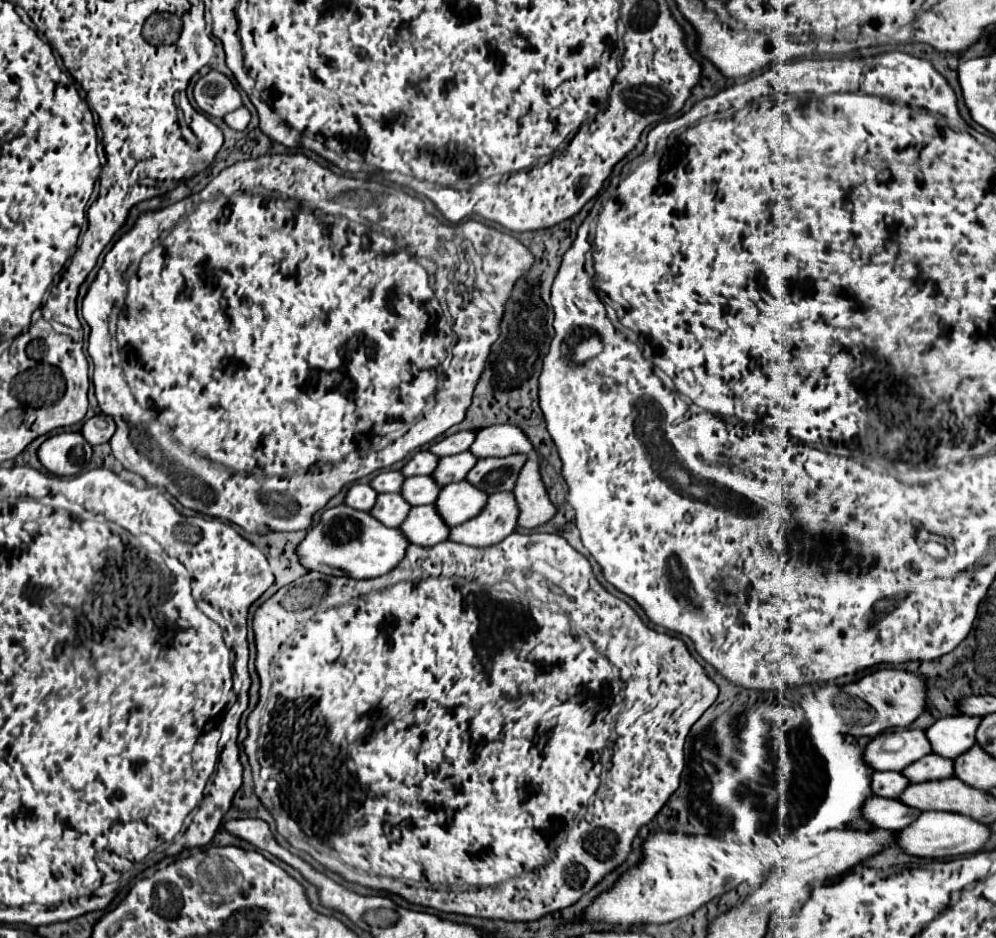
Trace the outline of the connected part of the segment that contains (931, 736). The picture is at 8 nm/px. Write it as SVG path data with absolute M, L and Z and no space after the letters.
M966 715L938 719L932 727L926 729L928 741L932 743L932 753L944 755L946 759L956 759L976 743L974 733L978 723L980 717Z

